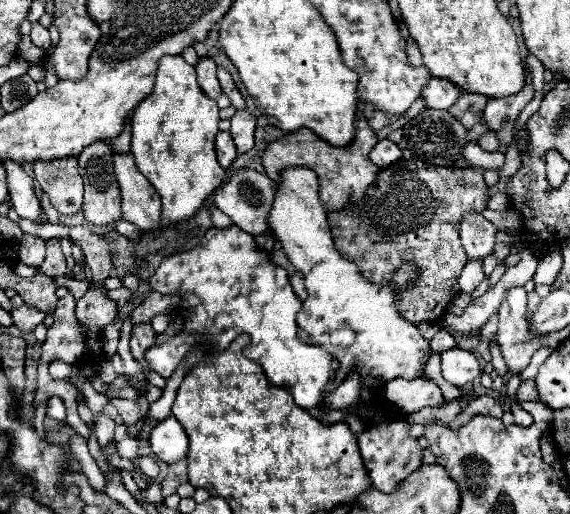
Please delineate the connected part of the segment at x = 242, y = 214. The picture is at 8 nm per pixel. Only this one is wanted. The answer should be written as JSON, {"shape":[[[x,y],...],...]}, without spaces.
{"shape":[[[240,168],[236,170],[228,182],[224,182],[216,192],[214,192],[214,204],[232,218],[232,222],[242,228],[244,232],[258,236],[268,232],[266,226],[266,216],[272,208],[272,200],[274,200],[274,182],[270,184],[270,178],[262,172],[256,172],[252,168]]]}

